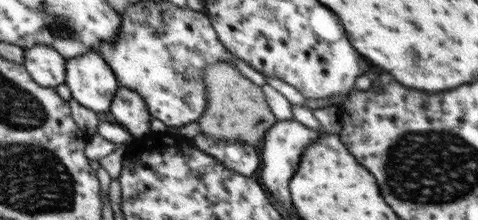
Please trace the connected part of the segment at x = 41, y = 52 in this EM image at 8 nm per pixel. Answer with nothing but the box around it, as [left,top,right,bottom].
[23,45,67,88]

